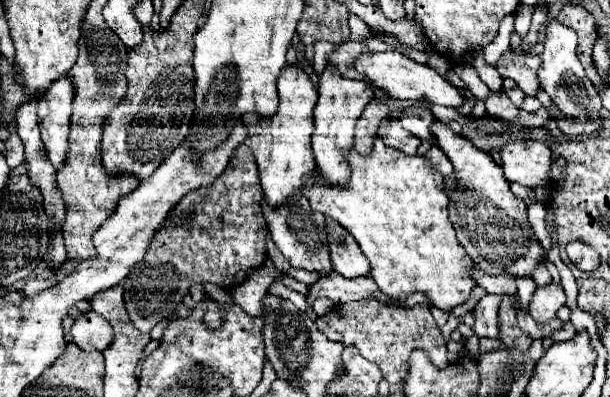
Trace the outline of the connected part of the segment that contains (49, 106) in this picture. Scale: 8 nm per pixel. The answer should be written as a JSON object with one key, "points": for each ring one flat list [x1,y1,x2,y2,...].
{"points":[[68,77,56,79,48,87,46,95,38,99,38,117,42,141,50,163,58,169,68,151,68,133,70,133,70,115,74,101,74,85]]}

